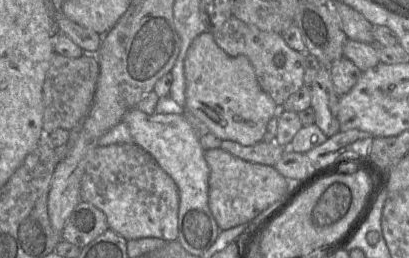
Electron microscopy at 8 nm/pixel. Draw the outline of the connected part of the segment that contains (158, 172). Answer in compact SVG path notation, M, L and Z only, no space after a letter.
M135 143L97 146L86 166L80 194L81 201L100 209L106 215L109 228L126 240L153 237L171 242L178 238L178 188L155 159Z

